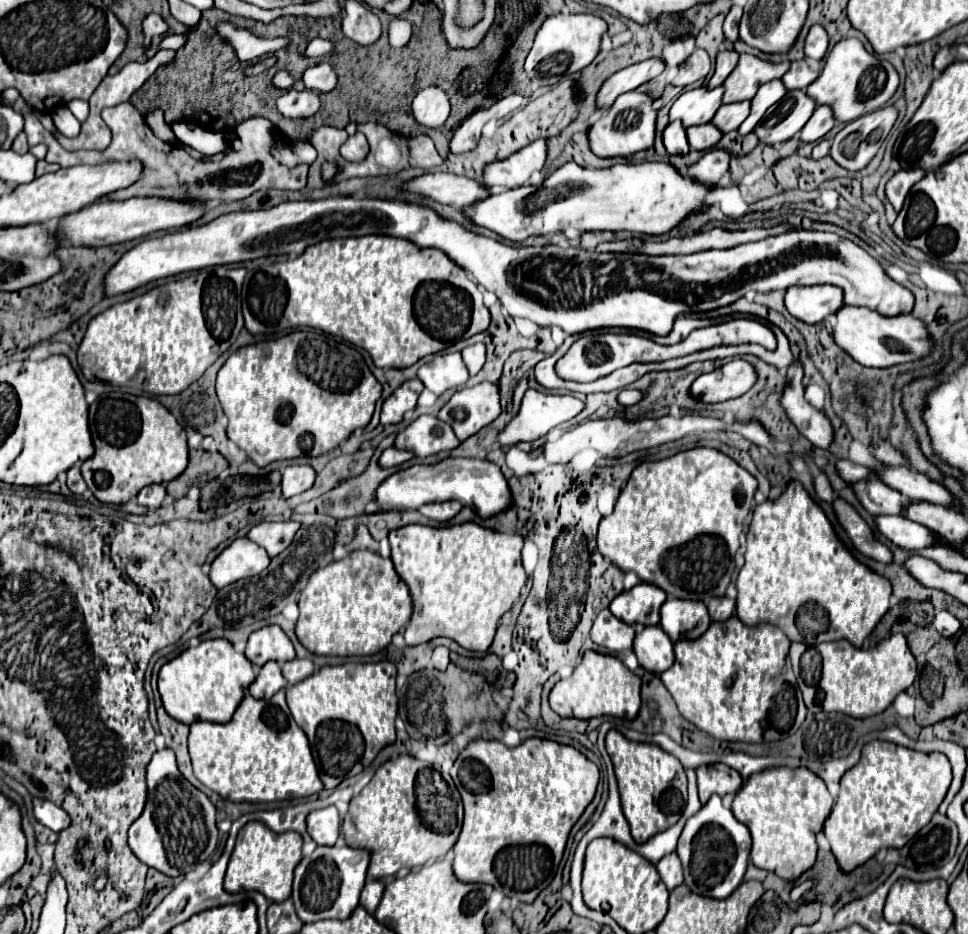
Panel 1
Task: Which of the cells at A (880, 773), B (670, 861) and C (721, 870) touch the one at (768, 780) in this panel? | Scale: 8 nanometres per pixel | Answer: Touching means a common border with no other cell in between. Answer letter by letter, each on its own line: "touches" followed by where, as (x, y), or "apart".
A: touches (831, 810)
B: apart
C: touches (747, 829)

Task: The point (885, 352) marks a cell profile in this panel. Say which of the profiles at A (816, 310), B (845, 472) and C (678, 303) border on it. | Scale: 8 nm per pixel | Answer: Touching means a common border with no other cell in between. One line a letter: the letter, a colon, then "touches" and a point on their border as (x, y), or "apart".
A: touches (836, 311)
B: apart
C: touches (877, 311)

